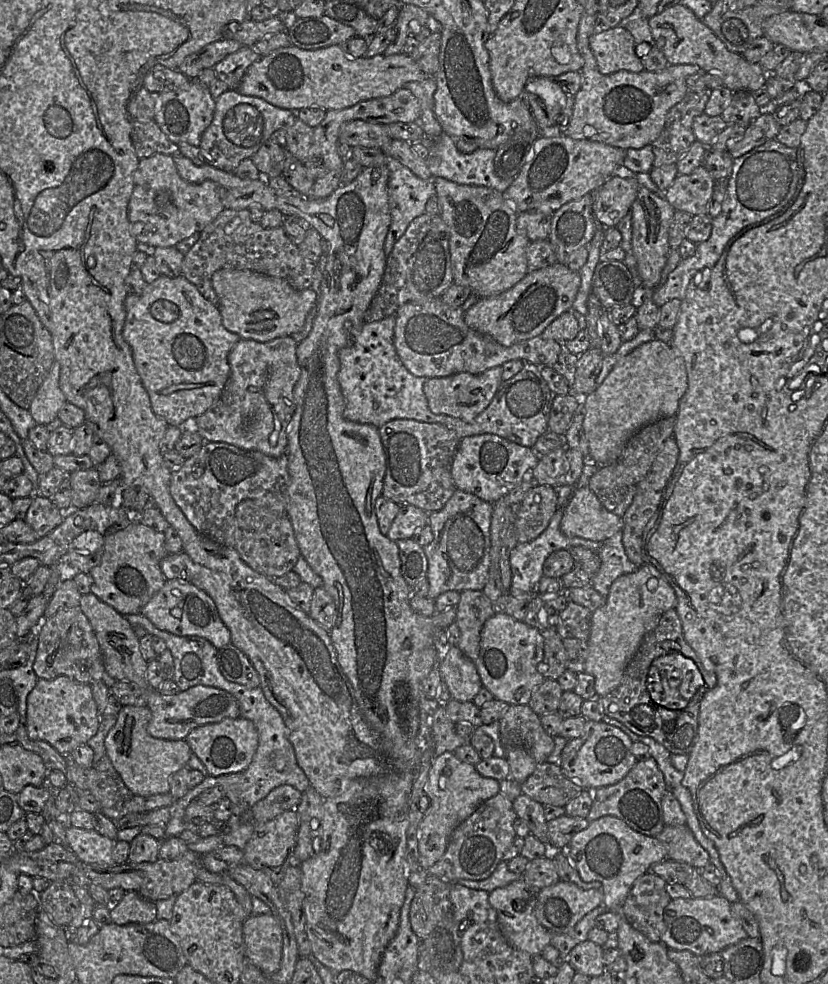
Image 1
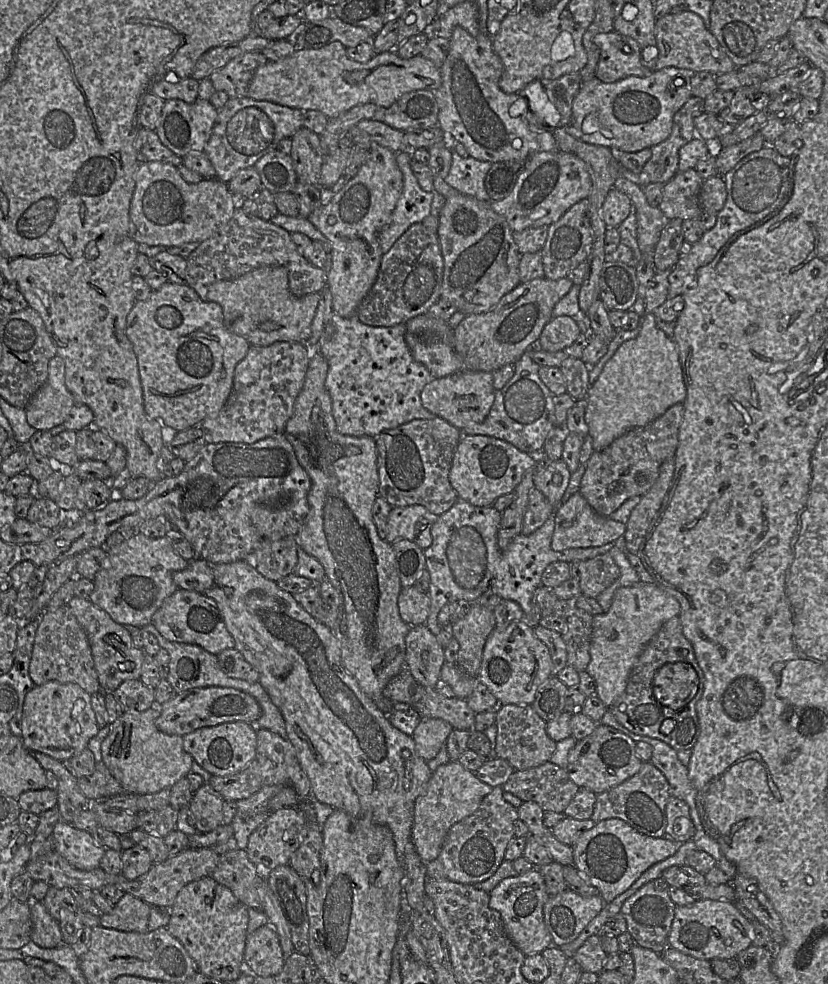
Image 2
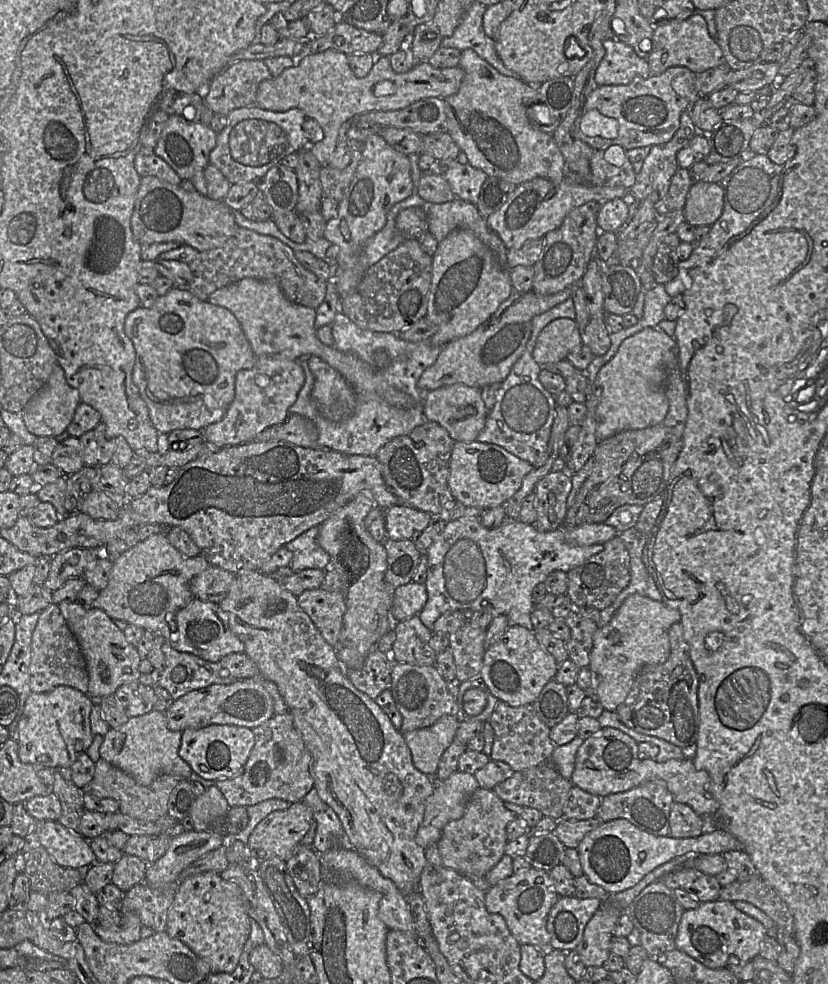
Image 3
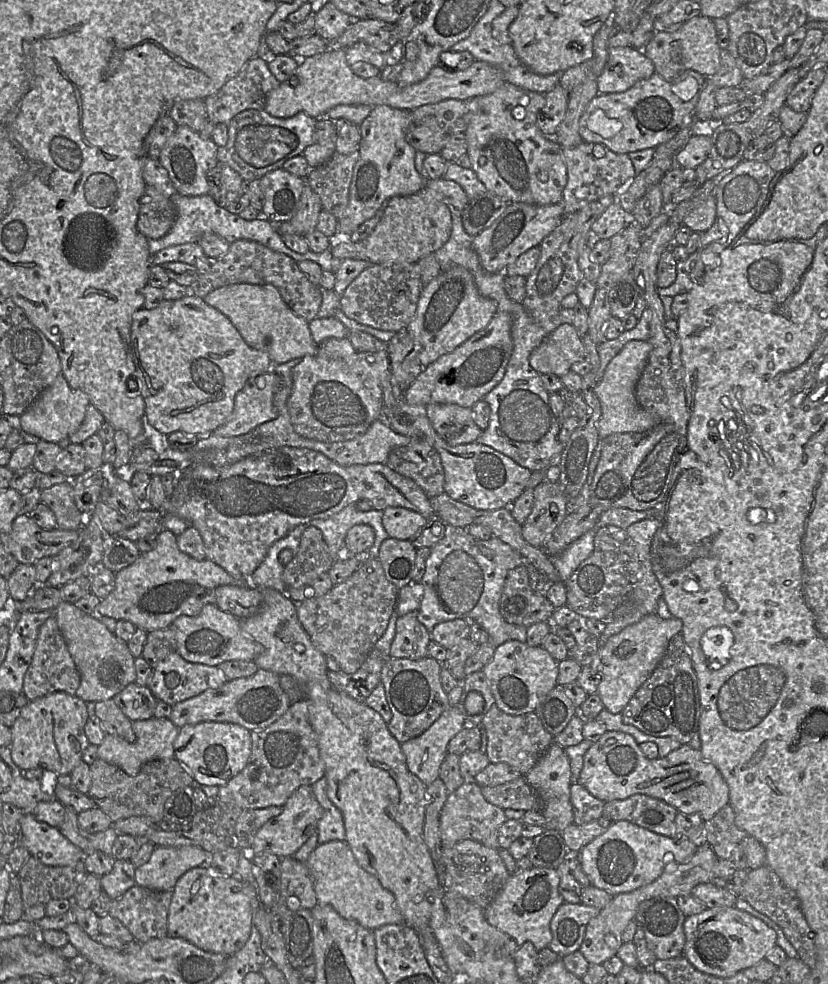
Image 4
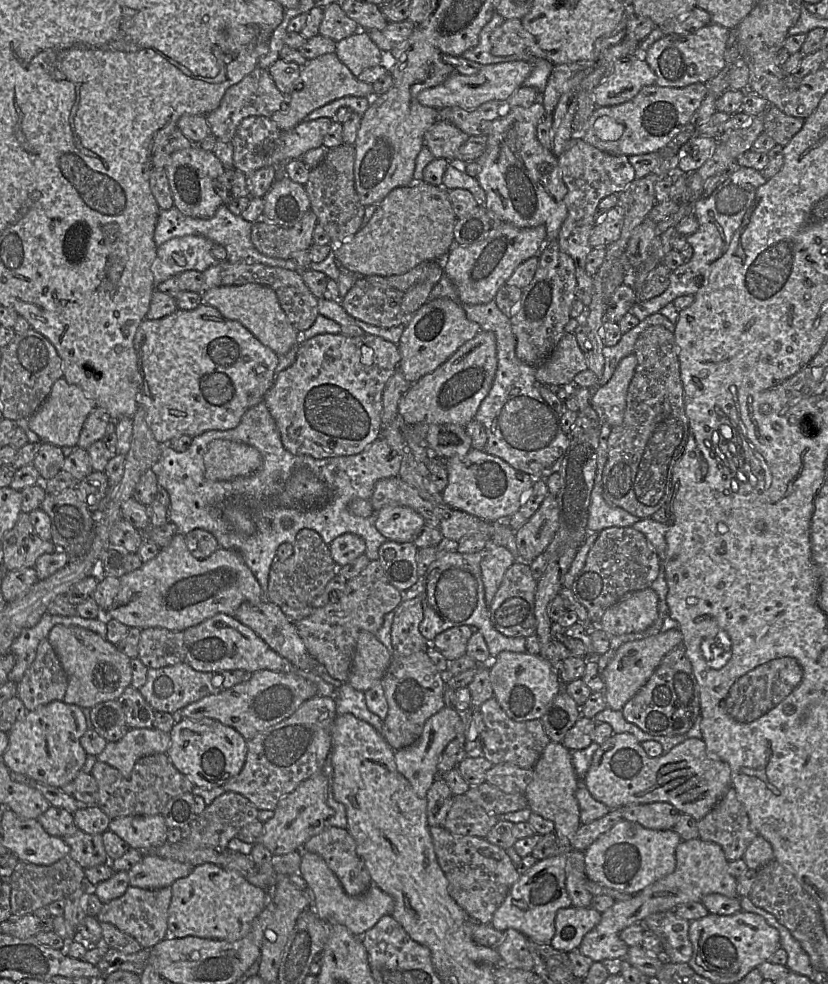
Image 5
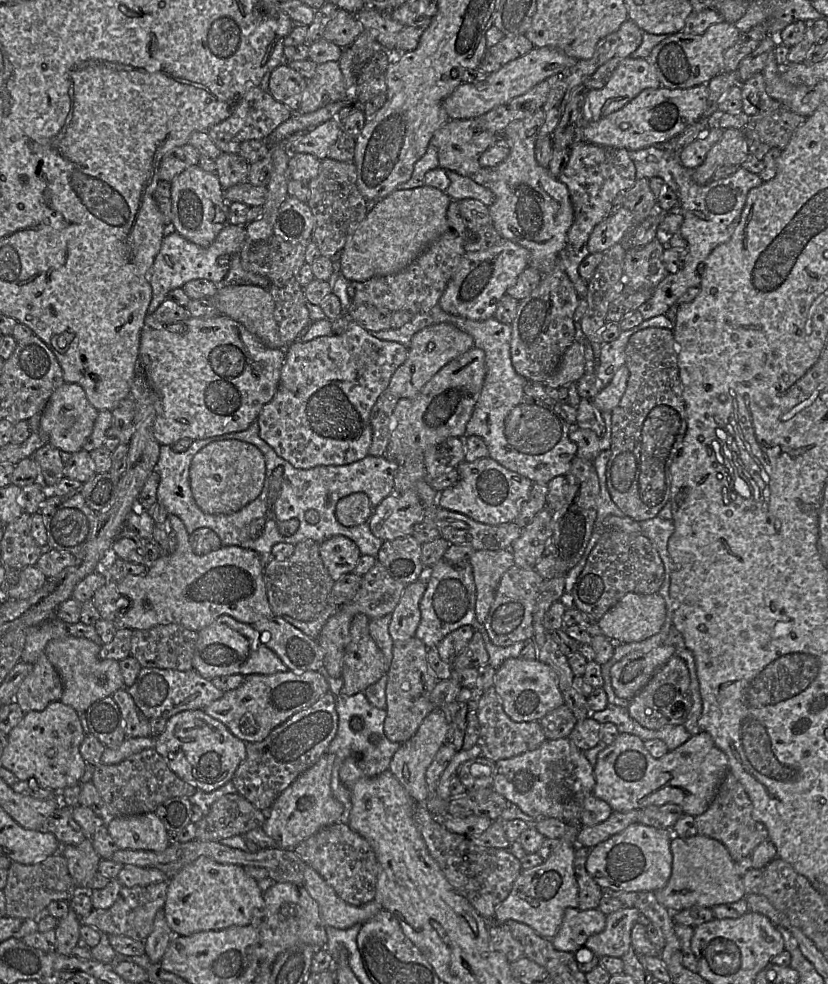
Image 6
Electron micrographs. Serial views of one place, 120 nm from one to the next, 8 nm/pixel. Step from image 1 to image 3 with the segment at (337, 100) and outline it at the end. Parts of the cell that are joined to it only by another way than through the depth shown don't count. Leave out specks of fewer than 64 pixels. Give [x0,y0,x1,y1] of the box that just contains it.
[256,49,464,166]

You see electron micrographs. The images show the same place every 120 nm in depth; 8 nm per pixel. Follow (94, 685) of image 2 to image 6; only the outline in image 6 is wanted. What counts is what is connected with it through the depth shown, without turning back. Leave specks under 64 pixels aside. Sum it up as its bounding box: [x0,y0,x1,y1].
[15,652,63,713]

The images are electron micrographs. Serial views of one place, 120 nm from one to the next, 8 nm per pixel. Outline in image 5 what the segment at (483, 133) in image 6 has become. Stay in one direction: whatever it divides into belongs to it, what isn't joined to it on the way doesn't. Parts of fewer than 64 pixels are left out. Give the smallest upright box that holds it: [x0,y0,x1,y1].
[424,120,469,161]

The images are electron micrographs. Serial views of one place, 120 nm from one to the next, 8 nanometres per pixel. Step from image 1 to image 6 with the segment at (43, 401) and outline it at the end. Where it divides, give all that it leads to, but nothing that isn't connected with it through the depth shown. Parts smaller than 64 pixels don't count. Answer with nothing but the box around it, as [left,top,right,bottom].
[39,382,98,454]

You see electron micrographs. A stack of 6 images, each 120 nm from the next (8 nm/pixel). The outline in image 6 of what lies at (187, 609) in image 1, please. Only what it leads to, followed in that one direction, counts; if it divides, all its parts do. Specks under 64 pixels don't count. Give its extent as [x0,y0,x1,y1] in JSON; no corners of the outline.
[193,615,289,679]

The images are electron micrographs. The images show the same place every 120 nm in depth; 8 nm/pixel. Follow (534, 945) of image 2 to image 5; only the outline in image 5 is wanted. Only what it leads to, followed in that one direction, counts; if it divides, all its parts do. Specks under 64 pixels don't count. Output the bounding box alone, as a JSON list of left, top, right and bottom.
[491,854,572,944]

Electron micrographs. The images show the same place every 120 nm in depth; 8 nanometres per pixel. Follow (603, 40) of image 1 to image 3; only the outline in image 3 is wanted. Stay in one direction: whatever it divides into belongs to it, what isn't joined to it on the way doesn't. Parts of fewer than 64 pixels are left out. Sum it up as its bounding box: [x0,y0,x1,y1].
[595,39,651,86]

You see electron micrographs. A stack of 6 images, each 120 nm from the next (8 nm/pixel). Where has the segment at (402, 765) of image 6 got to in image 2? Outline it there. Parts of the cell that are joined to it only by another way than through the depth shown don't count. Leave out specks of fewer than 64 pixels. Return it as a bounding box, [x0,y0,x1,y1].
[411,718,454,762]

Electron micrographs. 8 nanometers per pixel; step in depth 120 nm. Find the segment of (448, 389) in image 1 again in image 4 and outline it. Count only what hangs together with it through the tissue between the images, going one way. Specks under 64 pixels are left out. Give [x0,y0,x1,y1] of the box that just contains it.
[426,403,483,446]

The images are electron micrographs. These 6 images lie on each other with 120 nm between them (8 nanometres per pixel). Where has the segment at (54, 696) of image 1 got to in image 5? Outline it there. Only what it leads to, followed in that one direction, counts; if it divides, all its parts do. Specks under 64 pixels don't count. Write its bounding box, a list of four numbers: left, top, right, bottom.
[1,701,87,787]

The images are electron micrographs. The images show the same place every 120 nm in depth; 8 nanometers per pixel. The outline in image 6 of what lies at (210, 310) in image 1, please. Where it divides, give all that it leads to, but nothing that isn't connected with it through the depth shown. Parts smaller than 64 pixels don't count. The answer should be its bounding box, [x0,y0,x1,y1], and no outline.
[138,315,286,446]

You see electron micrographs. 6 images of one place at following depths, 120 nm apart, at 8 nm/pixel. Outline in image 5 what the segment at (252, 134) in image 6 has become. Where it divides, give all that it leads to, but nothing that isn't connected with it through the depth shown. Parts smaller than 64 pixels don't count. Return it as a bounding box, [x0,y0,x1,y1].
[206,67,289,142]

